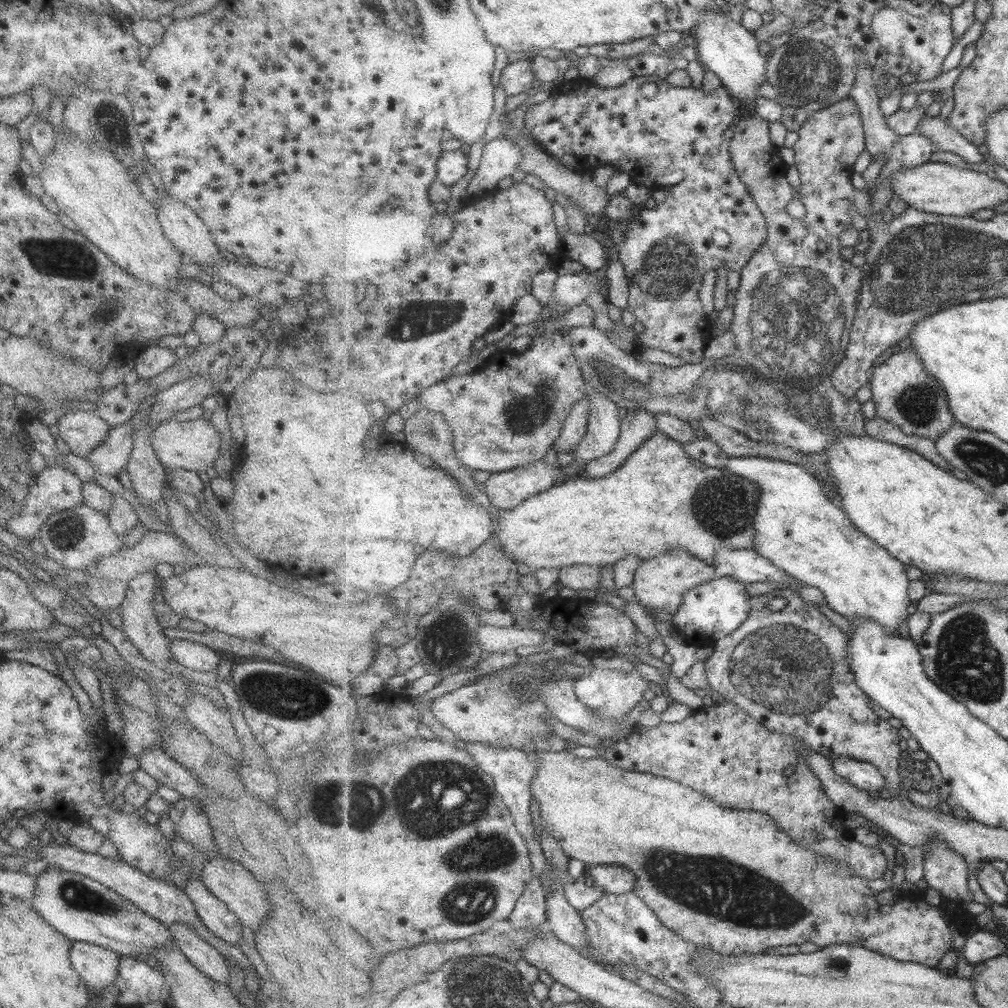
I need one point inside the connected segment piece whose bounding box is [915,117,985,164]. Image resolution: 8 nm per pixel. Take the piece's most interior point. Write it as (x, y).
(947, 138)

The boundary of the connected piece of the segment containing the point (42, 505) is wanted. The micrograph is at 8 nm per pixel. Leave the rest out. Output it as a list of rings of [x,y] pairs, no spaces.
[[[59,465],[45,466],[39,474],[33,478],[32,485],[26,492],[23,507],[19,513],[11,516],[6,521],[5,529],[22,540],[37,536],[38,531],[44,526],[49,516],[57,514],[61,510],[70,509],[83,503],[82,483],[79,478],[66,467]]]

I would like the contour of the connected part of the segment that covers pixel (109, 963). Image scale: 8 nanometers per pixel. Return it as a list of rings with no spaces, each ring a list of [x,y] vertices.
[[[73,941],[71,949],[69,950],[70,966],[75,970],[75,973],[79,976],[82,983],[87,985],[90,993],[102,992],[105,986],[113,984],[119,969],[118,958],[118,954],[113,953],[111,950],[82,941]]]

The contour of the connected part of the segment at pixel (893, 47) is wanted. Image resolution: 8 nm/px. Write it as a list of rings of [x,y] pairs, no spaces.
[[[941,2],[926,16],[921,17],[894,7],[882,9],[875,16],[872,28],[876,32],[876,38],[888,52],[905,56],[912,61],[910,72],[915,75],[917,81],[935,80],[937,76],[941,76],[943,62],[958,41],[953,31],[952,8]]]

